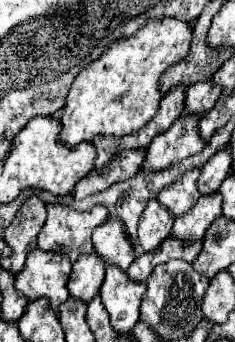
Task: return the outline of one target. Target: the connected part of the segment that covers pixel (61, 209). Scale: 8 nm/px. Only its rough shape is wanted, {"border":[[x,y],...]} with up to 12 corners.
{"border":[[46,205],[38,249],[90,253],[92,231],[108,219],[104,207],[74,211]]}

